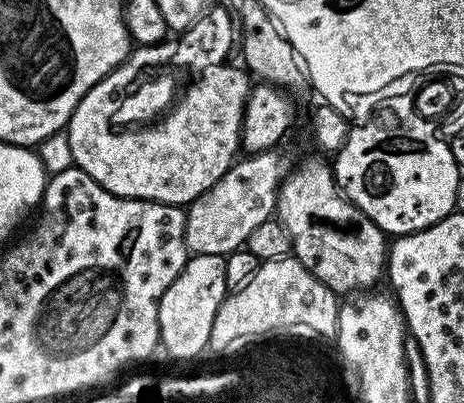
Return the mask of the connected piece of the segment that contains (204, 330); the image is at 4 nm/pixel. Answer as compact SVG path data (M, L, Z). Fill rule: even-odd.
M191 254L176 281L168 285L158 306L158 337L172 358L194 359L209 348L212 321L216 321L216 313L228 294L226 263L220 255Z

